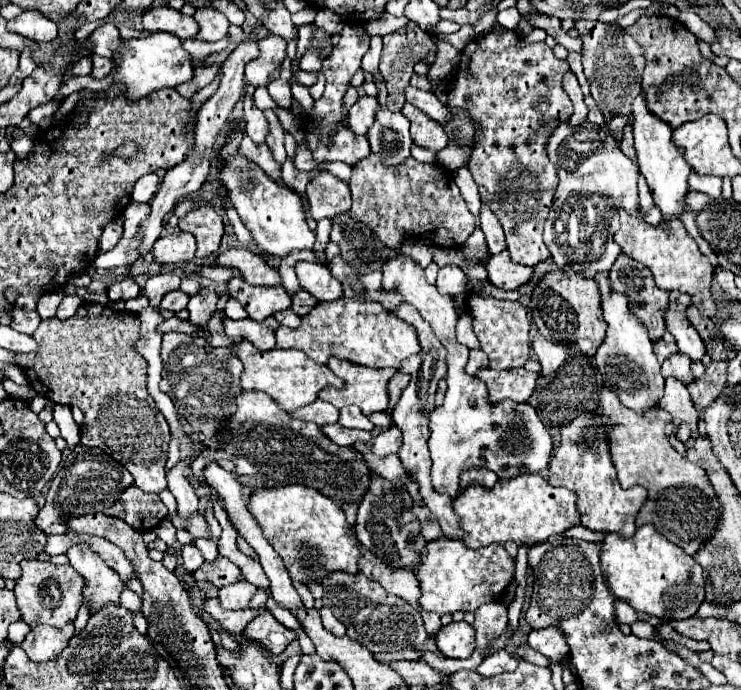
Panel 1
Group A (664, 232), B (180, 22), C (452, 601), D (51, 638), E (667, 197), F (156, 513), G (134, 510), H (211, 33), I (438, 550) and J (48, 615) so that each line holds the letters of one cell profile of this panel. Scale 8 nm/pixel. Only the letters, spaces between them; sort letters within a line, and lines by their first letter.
A
B
C I
D
E
F G
H
J

